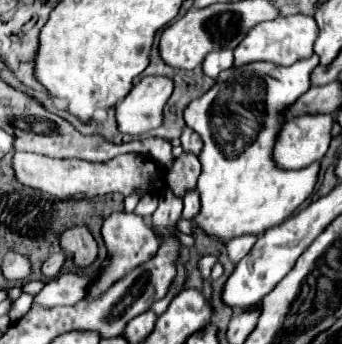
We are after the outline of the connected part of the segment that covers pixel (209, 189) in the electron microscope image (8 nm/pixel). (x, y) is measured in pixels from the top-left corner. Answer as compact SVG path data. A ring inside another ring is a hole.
M318 55L296 61L290 67L258 61L254 65L232 67L218 75L216 87L194 99L184 119L202 141L202 175L198 193L202 211L194 219L208 235L232 239L244 233L262 235L266 229L286 221L314 191L320 163L296 171L284 171L272 159L276 135L282 131L284 113L308 91L308 75L318 65ZM236 109L236 113L228 113Z

